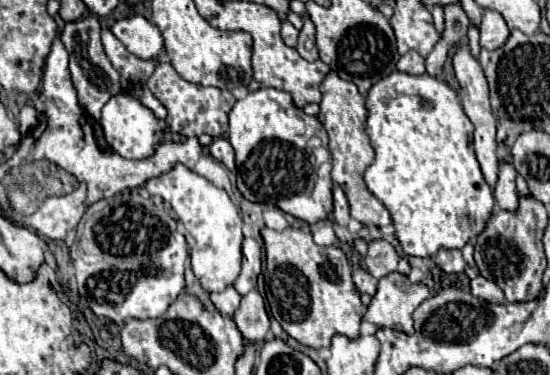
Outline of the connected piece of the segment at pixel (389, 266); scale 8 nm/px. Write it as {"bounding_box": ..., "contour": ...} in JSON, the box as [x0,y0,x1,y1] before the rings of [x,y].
{"bounding_box":[365,240,411,280],"contour":[[[375,240],[375,242],[369,244],[365,264],[367,264],[369,274],[375,276],[377,280],[391,274],[391,272],[401,272],[401,274],[409,276],[409,270],[411,270],[407,260],[401,258],[395,252],[395,248],[391,244],[387,244],[385,240]]]}

